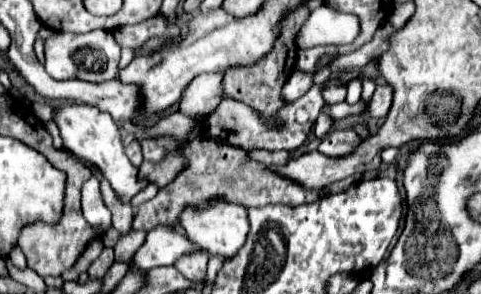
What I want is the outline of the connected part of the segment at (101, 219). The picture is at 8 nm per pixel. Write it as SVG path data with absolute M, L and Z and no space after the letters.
M91 176L85 186L83 186L83 200L81 200L81 210L85 220L91 226L99 228L111 228L111 212L105 208L99 192L99 180L97 176Z

